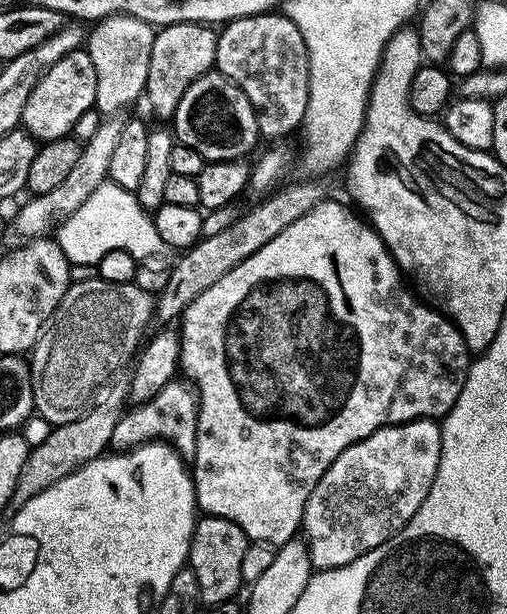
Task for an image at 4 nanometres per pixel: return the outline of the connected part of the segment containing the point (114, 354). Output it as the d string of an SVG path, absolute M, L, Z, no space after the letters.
M97 275L86 277L83 281L75 280L64 299L60 299L56 311L42 326L42 334L28 357L34 413L43 417L51 427L75 421L79 413L91 404L101 385L135 360L147 336L146 328L150 321L155 320L155 300L155 294L141 289L138 283L112 283Z

